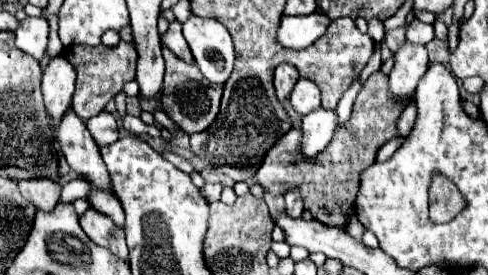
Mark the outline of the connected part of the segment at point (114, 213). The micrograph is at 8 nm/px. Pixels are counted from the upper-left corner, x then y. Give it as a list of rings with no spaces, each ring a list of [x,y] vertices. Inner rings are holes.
[[[93,189],[93,191],[89,193],[89,205],[91,205],[95,211],[99,211],[99,213],[111,217],[111,219],[117,223],[117,227],[125,227],[123,207],[121,207],[119,199],[117,199],[113,193],[103,193],[103,191],[95,191],[95,189]]]

